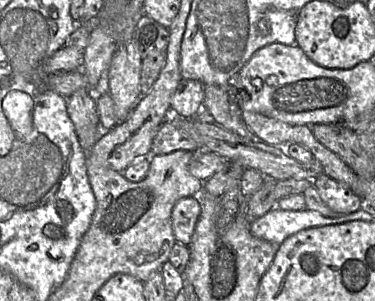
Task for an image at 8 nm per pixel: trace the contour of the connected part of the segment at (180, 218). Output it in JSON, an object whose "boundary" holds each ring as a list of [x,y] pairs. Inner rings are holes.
{"boundary":[[[196,196],[183,197],[175,203],[171,223],[177,243],[189,245],[200,213],[201,207]]]}

